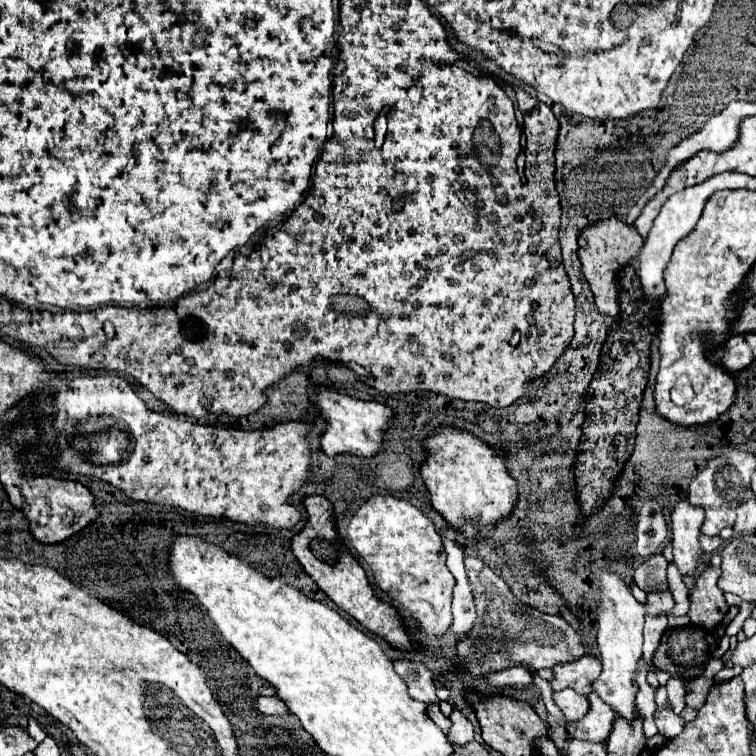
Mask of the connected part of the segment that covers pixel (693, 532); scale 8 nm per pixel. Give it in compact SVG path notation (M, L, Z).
M679 496L673 510L671 510L671 544L673 544L673 558L679 566L681 574L695 572L701 548L699 548L699 534L703 522L703 508L693 506L687 498Z

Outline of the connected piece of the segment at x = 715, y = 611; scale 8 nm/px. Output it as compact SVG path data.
M707 566L703 574L697 578L695 588L689 590L689 620L697 626L713 630L729 610L729 606L723 600L723 592L717 586L717 580L721 576L719 568Z

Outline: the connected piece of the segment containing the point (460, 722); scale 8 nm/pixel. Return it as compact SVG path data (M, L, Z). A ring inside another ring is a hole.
M453 710L451 712L451 730L447 734L447 738L451 742L457 742L457 744L467 744L473 740L473 724L463 716L463 712L459 710Z

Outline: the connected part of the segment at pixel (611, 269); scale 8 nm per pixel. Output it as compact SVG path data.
M607 218L607 220L599 220L593 222L589 226L585 226L579 234L579 260L583 264L583 274L587 278L587 282L591 284L593 296L595 296L595 304L599 308L599 312L609 314L609 316L617 316L619 314L619 306L617 306L617 272L627 266L641 250L641 242L643 238L637 234L635 226L629 226L625 220L621 218Z

